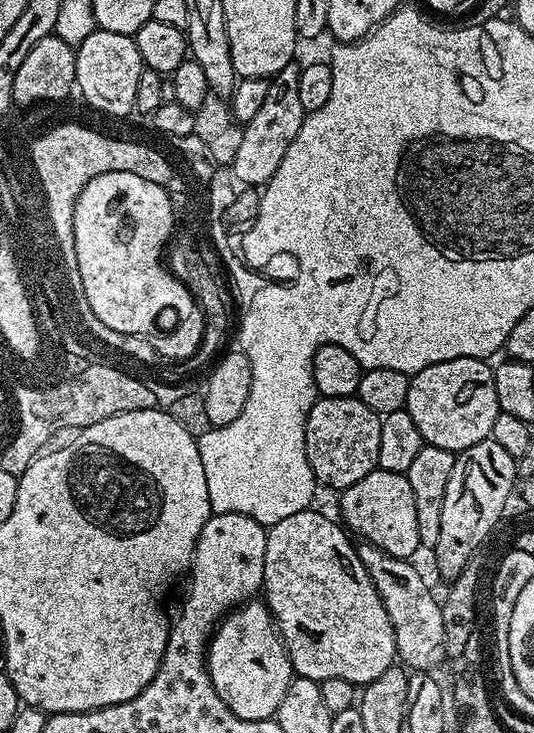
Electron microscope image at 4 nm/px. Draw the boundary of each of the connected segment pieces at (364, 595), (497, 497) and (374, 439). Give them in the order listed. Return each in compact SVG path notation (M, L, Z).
M309 510L298 514L290 514L290 518L282 518L282 522L268 528L262 600L272 611L272 619L276 621L276 630L280 633L280 639L284 642L284 649L288 651L292 670L296 676L305 676L317 682L326 678L346 678L346 682L363 686L374 682L374 678L386 674L386 670L397 663L394 626L390 622L390 614L386 614L386 606L382 606L382 598L378 598L378 590L374 586L370 574L366 574L366 566L362 566L362 562L358 558L356 544L350 539L349 533L335 519L332 521L330 517L323 516L322 513L316 511Z
M491 438L468 447L456 457L442 504L442 527L436 543L437 570L451 582L463 574L470 556L496 528L518 480L517 459Z
M356 396L317 399L306 418L304 441L310 470L321 485L335 490L354 486L378 467L378 438L381 417L369 410Z

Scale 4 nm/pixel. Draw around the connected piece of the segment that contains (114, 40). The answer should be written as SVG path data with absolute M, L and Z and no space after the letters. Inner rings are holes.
M94 31L76 50L76 88L92 108L108 116L124 116L135 109L134 93L138 91L138 78L144 73L144 63L138 54L133 37L113 32Z

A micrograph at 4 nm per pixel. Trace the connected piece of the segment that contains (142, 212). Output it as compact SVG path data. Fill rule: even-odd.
M125 172L98 174L98 178L86 182L86 186L78 194L76 205L72 211L72 233L74 234L74 252L77 255L78 272L81 275L86 298L90 302L90 309L94 310L94 314L98 316L99 321L104 322L111 330L116 330L118 334L147 337L149 335L148 332L153 331L152 333L155 333L157 331L156 319L163 312L165 314L171 313L172 308L180 308L180 304L184 304L184 300L191 300L192 298L191 294L188 293L187 286L173 274L165 271L165 267L159 260L160 254L163 252L160 244L164 243L164 238L167 236L169 228L178 224L178 219L172 213L172 209L174 209L174 203L167 187L154 182L146 182L146 178L138 178L138 174L126 174Z

